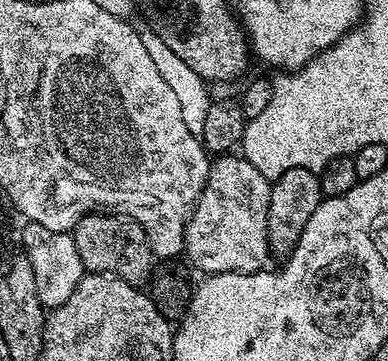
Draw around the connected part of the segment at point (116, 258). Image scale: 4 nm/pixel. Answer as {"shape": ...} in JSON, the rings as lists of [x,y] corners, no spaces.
{"shape":[[[99,210],[85,216],[74,229],[72,235],[80,262],[87,273],[108,272],[135,286],[141,285],[149,277],[150,269],[156,263],[146,232],[131,216],[115,214],[109,210]]]}

